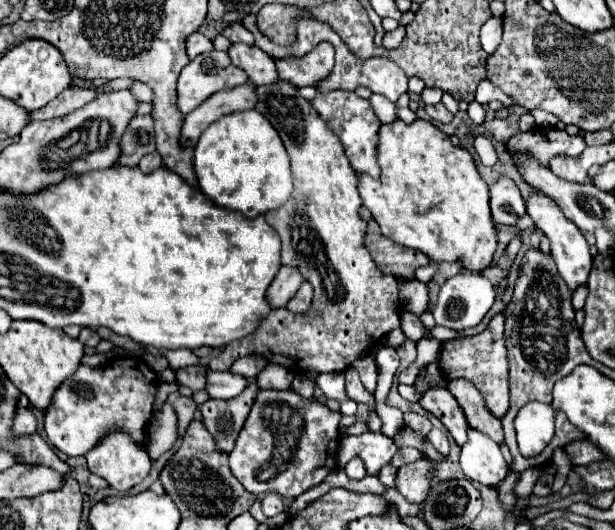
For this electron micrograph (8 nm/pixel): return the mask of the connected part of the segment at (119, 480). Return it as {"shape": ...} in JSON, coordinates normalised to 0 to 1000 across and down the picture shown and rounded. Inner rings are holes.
{"shape":[[[195,809],[179,813],[179,817],[140,858],[140,870],[143,870],[146,892],[172,904],[176,915],[185,919],[185,923],[195,926],[195,930],[202,930],[202,926],[215,923],[218,915],[231,911],[231,908],[241,900],[244,881],[247,881],[247,870],[244,870],[244,862],[241,862],[241,855],[234,851],[234,843],[215,836],[215,828],[208,828],[208,821],[202,821]]]}

